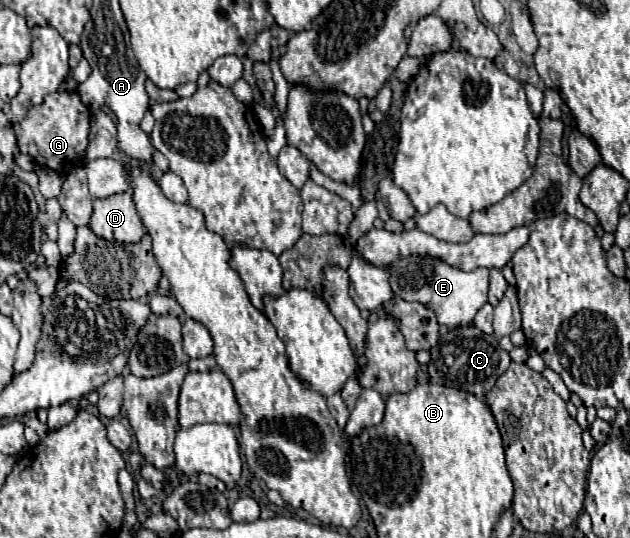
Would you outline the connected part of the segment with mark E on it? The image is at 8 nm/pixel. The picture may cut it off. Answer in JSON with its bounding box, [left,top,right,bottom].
[388,256,488,326]

